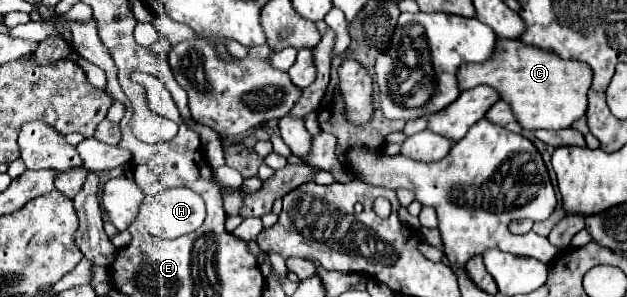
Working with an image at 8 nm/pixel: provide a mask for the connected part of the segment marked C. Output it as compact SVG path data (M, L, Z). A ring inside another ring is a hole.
M499 40L499 48L503 52L495 52L487 62L459 66L457 84L461 92L481 84L495 88L525 130L569 128L587 112L587 90L593 78L589 66L577 60L563 60L553 52L521 44L519 40Z

